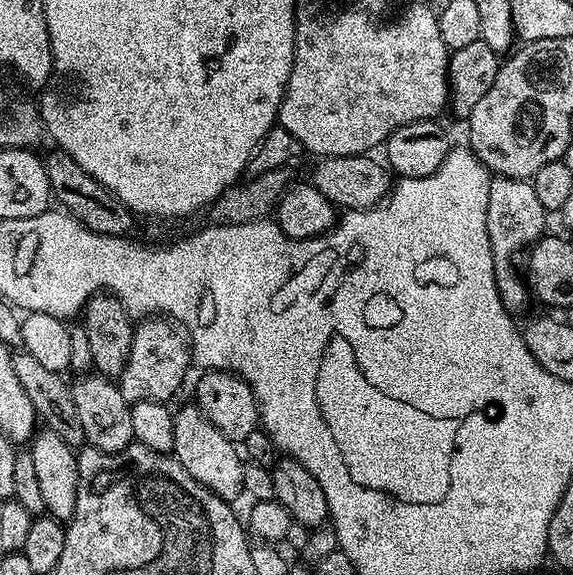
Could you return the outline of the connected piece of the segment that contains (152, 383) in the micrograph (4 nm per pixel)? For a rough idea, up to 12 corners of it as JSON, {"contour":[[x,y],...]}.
{"contour":[[163,316],[134,327],[121,396],[170,403],[192,362],[186,329]]}

